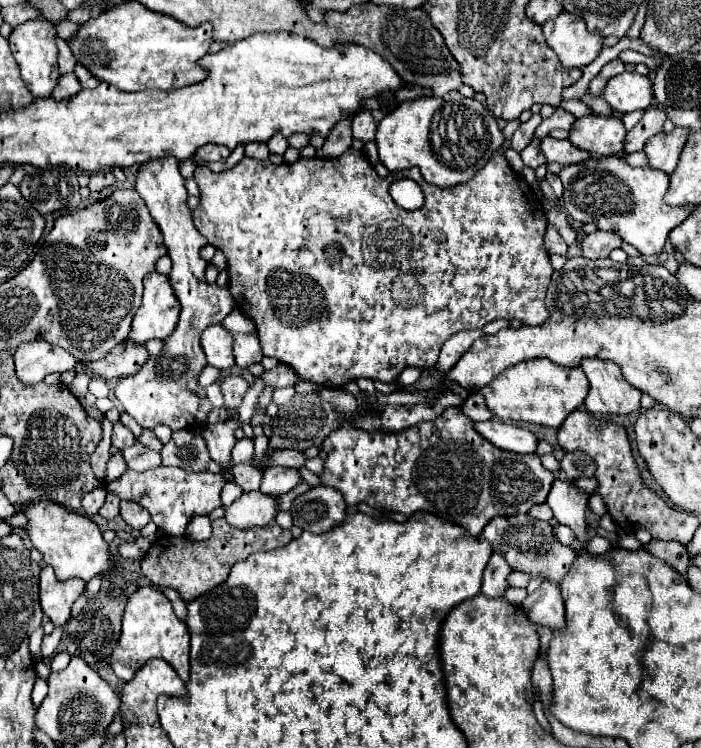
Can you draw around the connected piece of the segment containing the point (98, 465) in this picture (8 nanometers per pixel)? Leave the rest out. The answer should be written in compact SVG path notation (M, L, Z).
M104 417L100 423L103 430L102 440L100 440L100 444L97 445L96 452L90 456L90 466L92 466L94 476L102 482L104 476L106 476L106 464L108 464L108 458L111 457L108 450L110 450L111 447L113 424L106 417Z

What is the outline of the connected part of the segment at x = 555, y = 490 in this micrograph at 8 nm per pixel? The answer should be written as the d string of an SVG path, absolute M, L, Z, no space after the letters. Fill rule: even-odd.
M556 478L552 482L552 488L550 488L550 494L546 500L546 504L554 512L554 518L560 524L570 526L578 534L578 540L582 540L582 536L588 536L588 530L586 530L588 524L584 520L586 510L588 510L588 498L590 498L588 492L580 490L570 480Z

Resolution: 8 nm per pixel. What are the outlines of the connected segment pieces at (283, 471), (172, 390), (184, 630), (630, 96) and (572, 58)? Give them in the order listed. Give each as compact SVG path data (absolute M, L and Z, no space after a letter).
M268 466L264 470L264 478L262 478L262 486L260 492L264 494L286 494L292 488L296 488L296 484L300 484L304 478L296 468L284 468L284 466Z
M168 156L164 160L150 160L144 164L136 176L136 192L142 196L152 218L164 234L164 244L168 248L168 256L172 258L170 282L182 304L182 312L176 332L172 332L172 336L166 340L166 350L158 356L150 356L150 360L146 360L136 374L122 378L116 384L114 394L124 410L142 428L166 424L172 430L196 432L206 426L206 418L214 408L206 398L206 390L198 384L198 376L208 364L200 346L200 334L210 324L222 322L234 308L234 300L228 288L220 288L204 280L204 268L208 262L200 256L200 250L208 246L208 240L204 240L204 236L200 236L198 228L192 224L192 210L186 204L188 192L178 170L178 160Z
M156 586L138 588L126 604L126 612L122 618L122 636L112 654L114 674L122 680L132 680L136 670L142 668L150 658L162 658L178 672L178 676L188 682L190 674L190 634L186 622L178 620L170 600Z
M622 72L620 76L608 80L602 96L614 110L622 114L634 110L648 110L654 102L652 80L650 76L642 76L638 72Z
M562 12L560 16L548 20L542 30L548 46L558 54L566 68L588 66L604 46L604 36L588 32L588 26L576 14Z

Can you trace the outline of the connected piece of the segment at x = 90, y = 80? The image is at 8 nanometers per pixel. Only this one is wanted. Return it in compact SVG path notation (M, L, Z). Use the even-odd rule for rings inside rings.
M76 64L74 74L76 74L76 78L80 80L82 88L96 88L96 86L100 84L100 80L96 80L96 76L92 76L92 74L82 66L82 64Z

